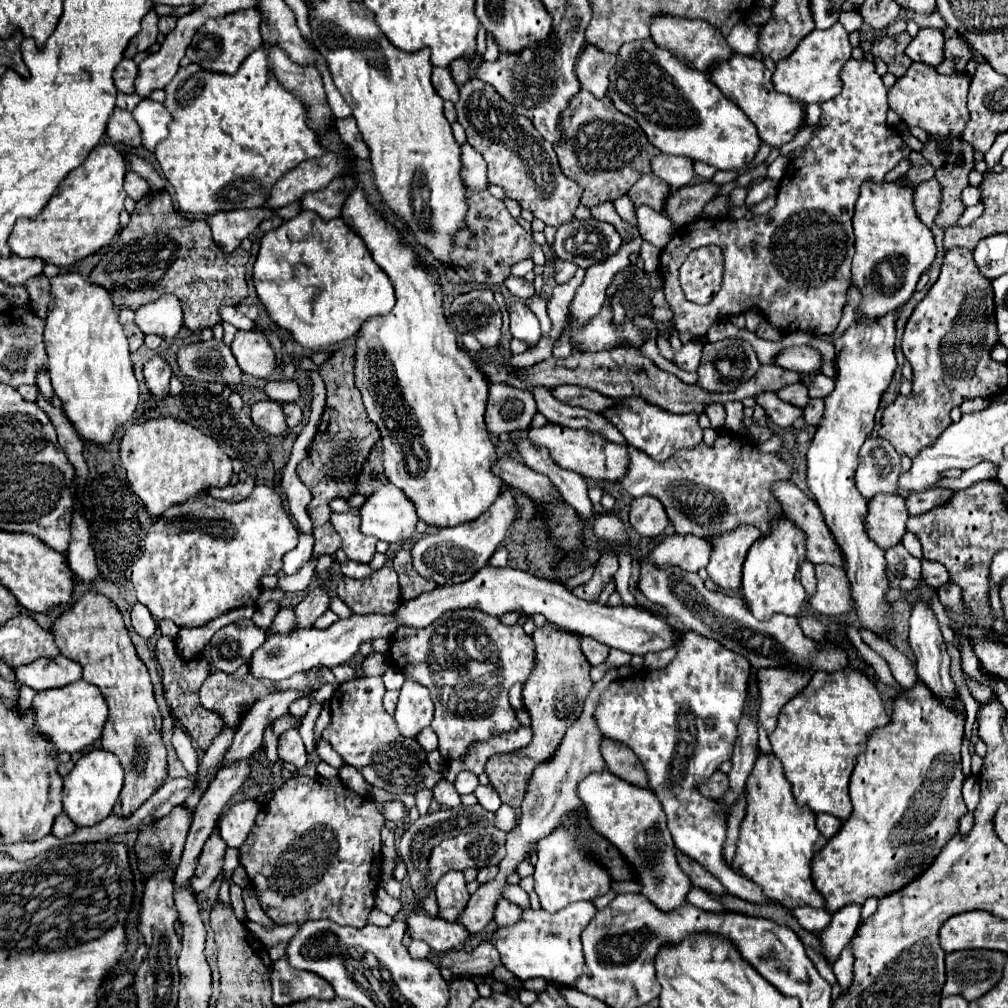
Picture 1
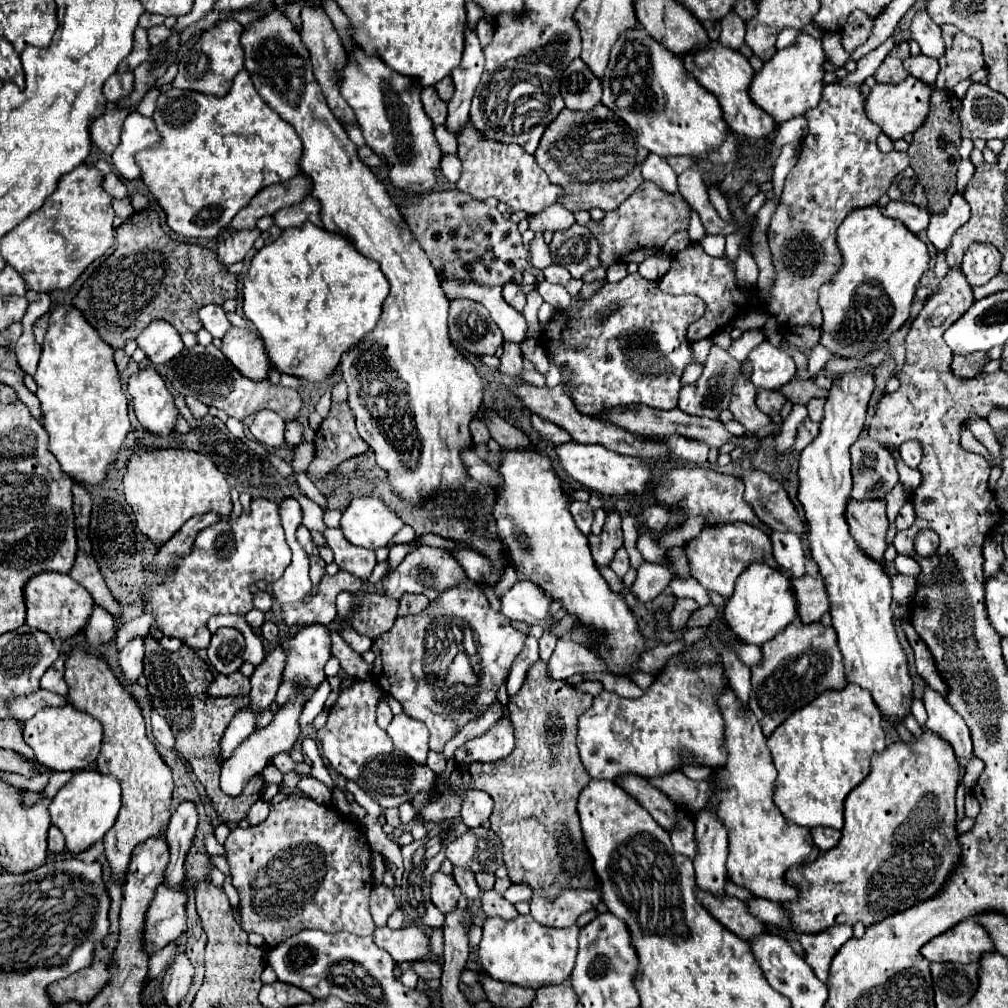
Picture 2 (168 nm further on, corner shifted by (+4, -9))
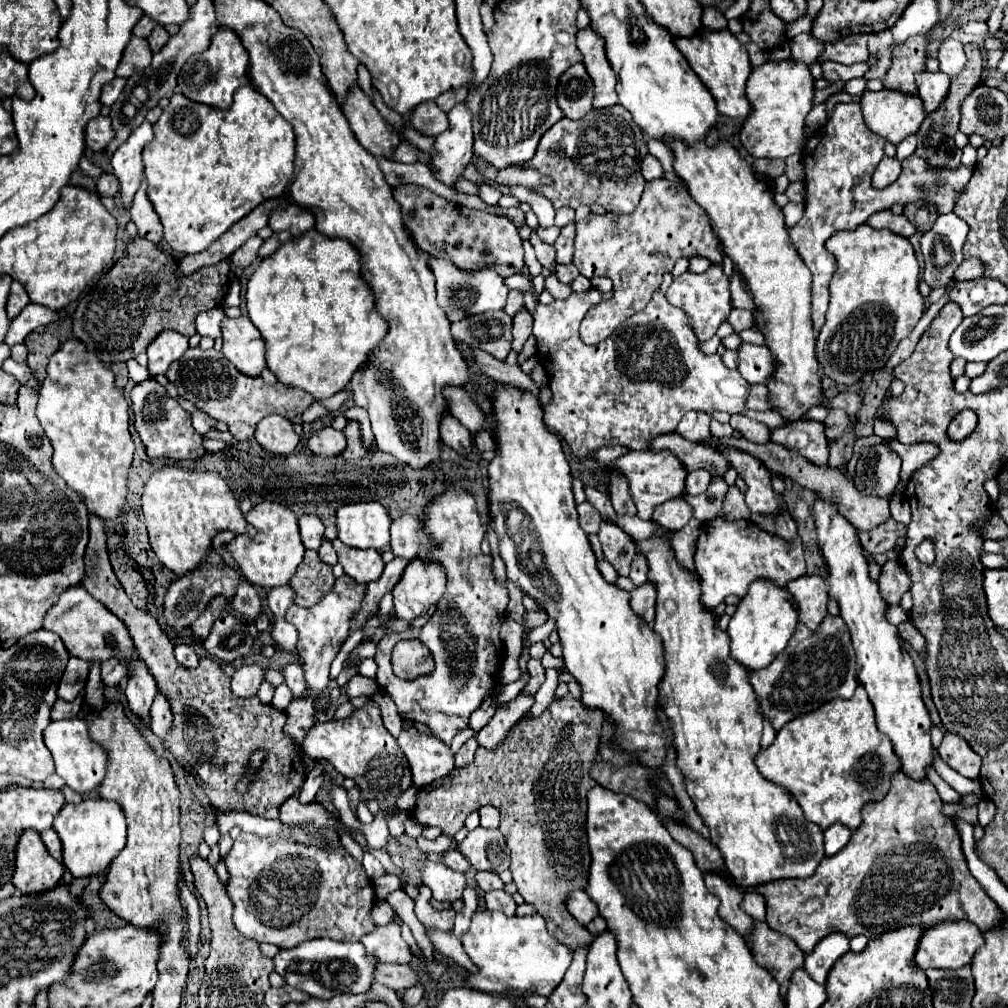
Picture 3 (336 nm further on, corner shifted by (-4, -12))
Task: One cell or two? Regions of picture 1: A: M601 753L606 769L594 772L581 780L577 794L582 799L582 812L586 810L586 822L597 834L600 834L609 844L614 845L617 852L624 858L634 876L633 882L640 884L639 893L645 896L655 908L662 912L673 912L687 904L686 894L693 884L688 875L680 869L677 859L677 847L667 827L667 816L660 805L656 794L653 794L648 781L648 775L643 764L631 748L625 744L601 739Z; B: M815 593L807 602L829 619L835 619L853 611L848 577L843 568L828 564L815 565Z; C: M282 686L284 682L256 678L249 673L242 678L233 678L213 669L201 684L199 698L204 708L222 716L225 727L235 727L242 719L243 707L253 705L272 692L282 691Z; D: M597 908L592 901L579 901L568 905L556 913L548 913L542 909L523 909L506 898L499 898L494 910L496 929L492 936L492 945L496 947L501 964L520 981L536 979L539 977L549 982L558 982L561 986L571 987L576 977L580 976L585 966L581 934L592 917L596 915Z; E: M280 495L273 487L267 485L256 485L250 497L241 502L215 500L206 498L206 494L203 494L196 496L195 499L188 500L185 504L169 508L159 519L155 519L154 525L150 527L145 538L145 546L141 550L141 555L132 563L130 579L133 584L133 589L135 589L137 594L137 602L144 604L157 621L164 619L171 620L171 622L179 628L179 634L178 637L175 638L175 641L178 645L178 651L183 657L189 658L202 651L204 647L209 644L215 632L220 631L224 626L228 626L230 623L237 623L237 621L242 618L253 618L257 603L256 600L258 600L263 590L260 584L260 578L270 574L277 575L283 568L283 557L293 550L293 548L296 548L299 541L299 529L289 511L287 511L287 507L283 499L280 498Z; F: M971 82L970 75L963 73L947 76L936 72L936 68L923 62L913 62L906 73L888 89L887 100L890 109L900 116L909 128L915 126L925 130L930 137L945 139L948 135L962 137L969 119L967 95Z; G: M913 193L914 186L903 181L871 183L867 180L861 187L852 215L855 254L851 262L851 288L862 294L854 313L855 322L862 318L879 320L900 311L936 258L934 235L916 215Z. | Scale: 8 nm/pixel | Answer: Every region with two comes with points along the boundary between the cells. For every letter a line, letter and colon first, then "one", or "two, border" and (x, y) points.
A: two, border (606, 768), (629, 783), (649, 789)
B: one
C: one
D: two, border (523, 909), (520, 917), (515, 922), (507, 925), (497, 925)
E: two, border (255, 606), (243, 605), (234, 607), (208, 621), (203, 626), (179, 629)
F: one
G: one

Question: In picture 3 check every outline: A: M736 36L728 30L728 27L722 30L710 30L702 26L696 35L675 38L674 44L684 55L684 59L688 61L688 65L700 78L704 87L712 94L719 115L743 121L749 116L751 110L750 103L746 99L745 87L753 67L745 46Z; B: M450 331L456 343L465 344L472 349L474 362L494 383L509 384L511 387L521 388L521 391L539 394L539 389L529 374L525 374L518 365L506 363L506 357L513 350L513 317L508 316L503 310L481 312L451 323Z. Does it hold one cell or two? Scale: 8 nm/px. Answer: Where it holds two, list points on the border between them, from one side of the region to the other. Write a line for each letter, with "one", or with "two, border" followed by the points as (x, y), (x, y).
A: one
B: two, border (472, 349), (474, 347), (483, 349), (497, 359), (505, 361)

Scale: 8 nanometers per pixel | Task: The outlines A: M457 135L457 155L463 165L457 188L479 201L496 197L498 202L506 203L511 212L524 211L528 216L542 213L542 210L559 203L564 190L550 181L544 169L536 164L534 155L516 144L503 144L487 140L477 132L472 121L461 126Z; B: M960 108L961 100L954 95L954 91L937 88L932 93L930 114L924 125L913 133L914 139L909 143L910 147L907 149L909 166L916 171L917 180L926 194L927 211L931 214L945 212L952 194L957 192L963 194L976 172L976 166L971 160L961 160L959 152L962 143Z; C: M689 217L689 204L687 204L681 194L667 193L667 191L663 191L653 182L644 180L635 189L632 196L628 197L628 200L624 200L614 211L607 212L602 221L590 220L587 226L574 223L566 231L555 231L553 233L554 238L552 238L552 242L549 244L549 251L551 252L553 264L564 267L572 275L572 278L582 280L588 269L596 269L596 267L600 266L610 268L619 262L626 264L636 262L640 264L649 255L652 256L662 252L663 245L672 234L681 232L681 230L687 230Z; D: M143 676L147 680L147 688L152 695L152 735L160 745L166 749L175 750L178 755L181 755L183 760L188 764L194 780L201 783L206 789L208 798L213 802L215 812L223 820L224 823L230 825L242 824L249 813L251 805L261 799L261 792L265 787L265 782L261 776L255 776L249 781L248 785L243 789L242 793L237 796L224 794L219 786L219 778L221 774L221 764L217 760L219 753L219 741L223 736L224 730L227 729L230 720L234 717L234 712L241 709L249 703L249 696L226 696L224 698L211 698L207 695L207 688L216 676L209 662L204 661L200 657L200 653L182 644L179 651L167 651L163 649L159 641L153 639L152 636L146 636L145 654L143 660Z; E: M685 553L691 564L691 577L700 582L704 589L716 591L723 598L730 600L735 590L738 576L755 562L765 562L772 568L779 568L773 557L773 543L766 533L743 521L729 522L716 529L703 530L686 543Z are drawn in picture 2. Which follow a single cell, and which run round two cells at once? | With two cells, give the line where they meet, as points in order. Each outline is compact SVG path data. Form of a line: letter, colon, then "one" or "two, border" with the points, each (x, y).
A: one
B: two, border (961, 160), (956, 172), (957, 191)
C: two, border (587, 226), (587, 229), (598, 242), (600, 248), (599, 262), (601, 265)
D: two, border (153, 712), (157, 712), (168, 723), (175, 741), (174, 749)
E: one

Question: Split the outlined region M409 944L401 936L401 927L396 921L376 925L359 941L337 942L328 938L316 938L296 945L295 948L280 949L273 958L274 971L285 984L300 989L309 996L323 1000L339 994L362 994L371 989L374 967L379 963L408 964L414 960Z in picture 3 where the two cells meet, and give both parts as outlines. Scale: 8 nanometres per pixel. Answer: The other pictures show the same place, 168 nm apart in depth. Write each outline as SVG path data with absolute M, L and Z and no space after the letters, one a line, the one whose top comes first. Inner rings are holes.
M396 921L376 925L359 940L366 952L376 957L379 963L408 964L414 960L409 944L401 936L401 927Z
M316 938L296 945L295 948L280 949L273 958L274 971L285 984L300 989L309 996L323 1000L339 994L362 994L371 989L374 967L379 964L376 957L366 952L359 941L337 942L328 938Z

